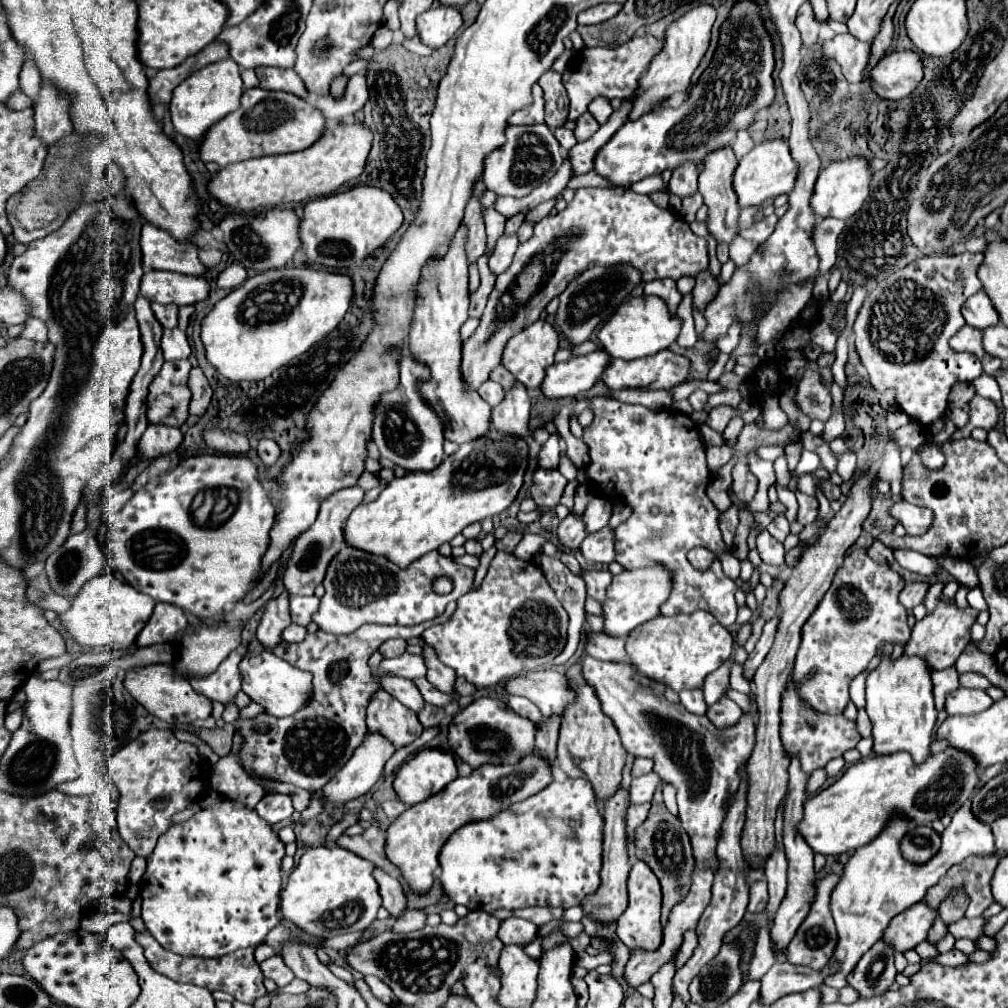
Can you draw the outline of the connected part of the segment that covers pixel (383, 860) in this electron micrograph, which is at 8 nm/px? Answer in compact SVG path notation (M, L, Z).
M374 817L371 827L365 829L361 835L355 835L355 837L341 835L337 839L337 845L361 855L363 859L371 861L373 865L377 865L379 869L387 871L389 875L397 871L397 867L385 855L385 833L381 833L377 817Z

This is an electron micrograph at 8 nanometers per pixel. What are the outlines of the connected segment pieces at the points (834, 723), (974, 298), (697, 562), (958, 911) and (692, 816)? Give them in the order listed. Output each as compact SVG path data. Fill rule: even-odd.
M795 681L787 683L787 691L783 691L783 707L781 707L781 739L783 749L789 759L799 759L803 773L811 775L815 769L827 765L827 761L841 757L847 749L853 749L861 735L857 731L855 719L847 719L845 715L823 715L819 711L811 711L803 699L799 699L799 685Z
M983 291L971 295L967 303L963 303L963 319L967 325L975 329L985 329L999 323L999 315L995 307L991 305L989 297L983 295Z
M695 547L687 554L689 562L700 571L705 571L710 566L707 561L715 559L714 553L703 547Z
M941 903L941 907L939 907L939 917L941 917L947 925L951 925L953 921L957 921L957 919L961 919L961 917L965 915L965 909L967 909L967 905Z
M583 659L583 677L595 687L605 715L609 715L619 729L623 747L631 755L649 757L655 761L655 773L677 789L679 821L687 831L697 867L719 871L715 853L721 835L721 809L729 805L731 795L739 789L741 767L747 763L755 745L753 719L743 715L737 725L717 729L707 715L693 715L681 703L669 703L663 697L661 683L637 675L627 665ZM713 737L717 743L713 743Z

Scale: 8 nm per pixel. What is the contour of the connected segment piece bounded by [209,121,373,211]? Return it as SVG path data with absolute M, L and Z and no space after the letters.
M327 121L327 131L323 131L323 139L319 139L319 143L313 143L295 155L267 155L263 159L247 159L247 163L227 165L209 183L209 191L223 205L229 205L237 211L253 211L275 207L279 203L317 199L319 195L325 197L363 173L371 141L373 133L361 121Z

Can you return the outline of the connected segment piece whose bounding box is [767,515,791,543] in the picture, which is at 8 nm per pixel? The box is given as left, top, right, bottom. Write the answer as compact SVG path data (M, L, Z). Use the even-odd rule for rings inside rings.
M781 515L781 517L777 517L769 527L767 527L767 531L779 541L779 543L783 543L785 539L787 539L787 535L791 533L789 531L789 523L787 523L787 519Z

